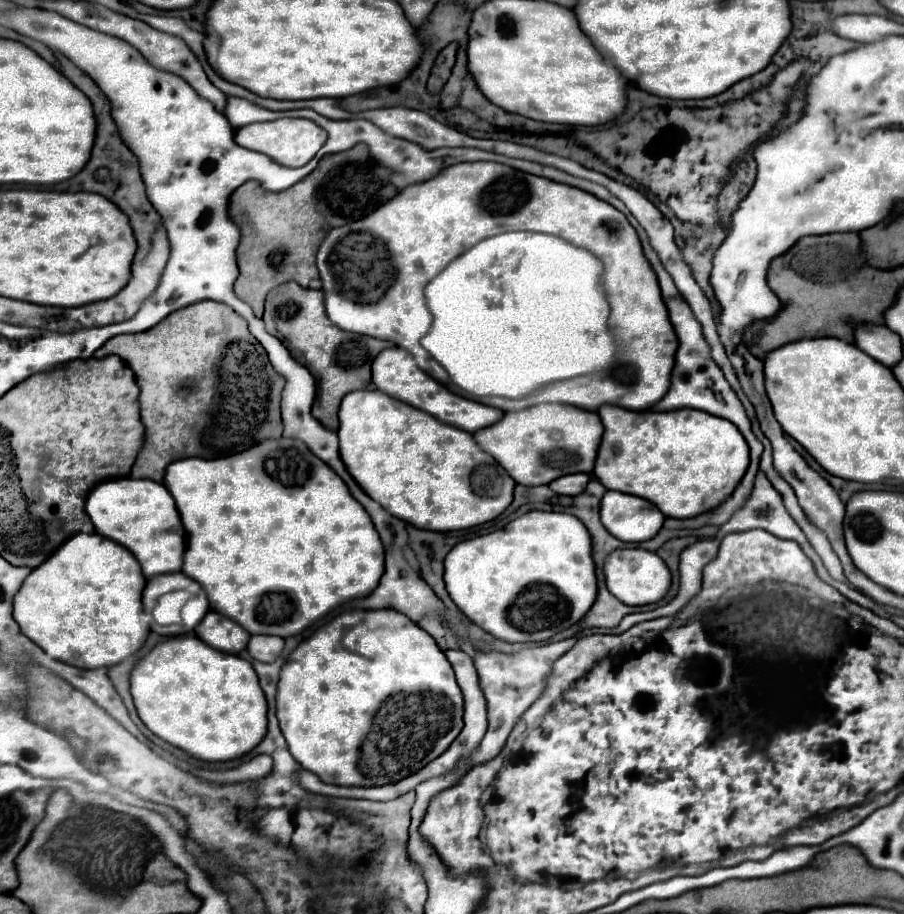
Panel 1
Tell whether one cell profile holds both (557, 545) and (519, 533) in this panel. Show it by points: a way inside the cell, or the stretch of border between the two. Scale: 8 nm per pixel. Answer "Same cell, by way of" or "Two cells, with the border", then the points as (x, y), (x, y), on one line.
Same cell, by way of (538, 540)

